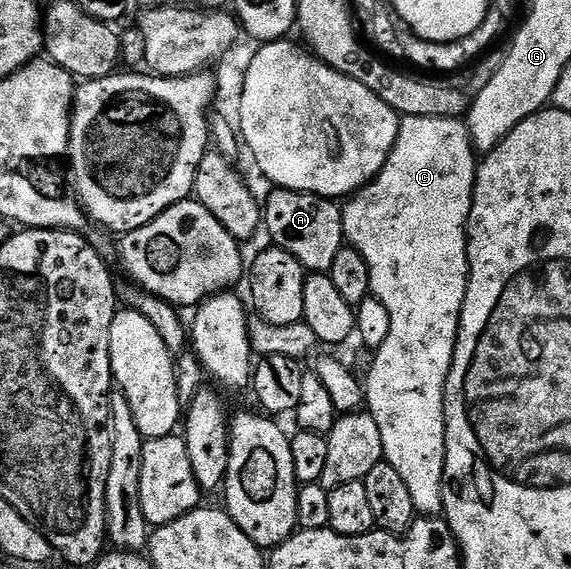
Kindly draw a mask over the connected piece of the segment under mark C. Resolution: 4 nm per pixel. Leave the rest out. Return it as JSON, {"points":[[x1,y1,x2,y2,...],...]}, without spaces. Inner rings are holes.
{"points":[[419,116,401,117,398,125,398,137,379,170,378,175,364,188,359,188,341,205,342,235,345,243,364,258,370,275,370,291,380,302,384,302,384,310,388,310,388,334,384,342,373,353,374,361,370,364,370,373,364,376,364,408,370,417,380,426,380,442,385,463,400,474,401,480,408,486,408,494,412,496,415,513,426,518,434,518,442,511,442,475,446,461,446,415,444,414,444,390,446,379,452,366,452,358,456,350,458,337,458,319,462,313,464,294,470,277,470,263,466,253,466,219,470,217,470,206,474,201,474,177,476,175,476,153,470,138,470,130,461,119,455,118,420,118]]}

